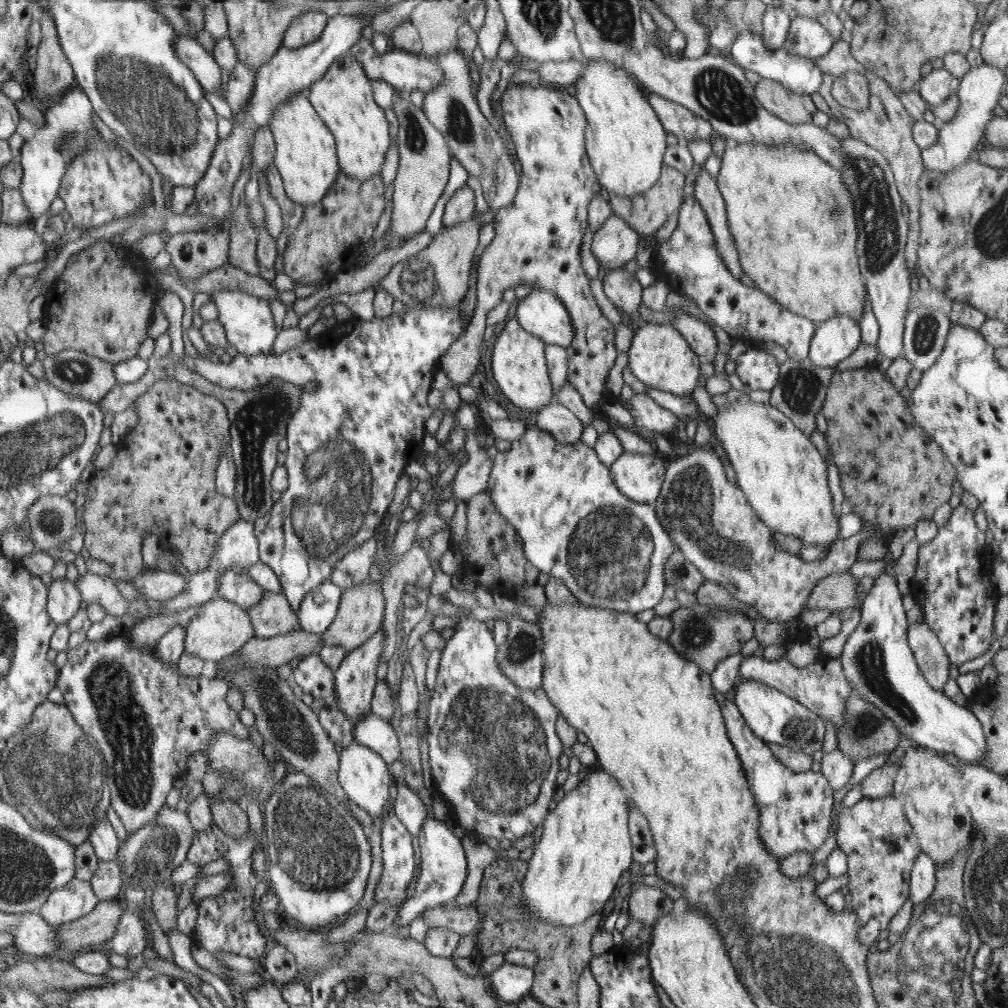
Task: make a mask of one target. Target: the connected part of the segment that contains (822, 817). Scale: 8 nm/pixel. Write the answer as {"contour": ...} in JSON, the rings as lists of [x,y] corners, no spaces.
{"contour":[[[726,699],[723,711],[728,737],[743,762],[751,792],[759,804],[761,826],[758,833],[768,852],[781,860],[796,852],[816,852],[828,838],[835,790],[820,772],[798,773],[795,768],[784,765],[771,748],[755,736],[734,701]]]}

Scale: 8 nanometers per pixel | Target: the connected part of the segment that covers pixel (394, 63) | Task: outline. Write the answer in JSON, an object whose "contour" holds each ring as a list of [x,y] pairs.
{"contour":[[[360,36],[359,43],[351,49],[347,55],[352,60],[359,61],[363,68],[367,71],[367,75],[373,81],[374,79],[382,79],[401,91],[410,94],[414,90],[420,90],[424,94],[432,92],[442,80],[444,80],[444,71],[440,67],[439,62],[430,62],[420,54],[408,53],[407,51],[391,49],[387,54],[378,55],[372,44]]]}

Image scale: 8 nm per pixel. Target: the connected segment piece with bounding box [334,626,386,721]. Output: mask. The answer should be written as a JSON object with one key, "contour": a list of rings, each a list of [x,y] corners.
{"contour":[[[381,626],[380,630],[375,635],[372,635],[368,642],[364,643],[364,646],[350,651],[342,659],[340,666],[334,671],[336,708],[346,713],[350,721],[354,720],[354,717],[358,717],[358,715],[370,710],[372,695],[374,688],[376,688],[376,670],[384,652],[384,638],[386,638],[386,632],[384,632],[384,626]]]}

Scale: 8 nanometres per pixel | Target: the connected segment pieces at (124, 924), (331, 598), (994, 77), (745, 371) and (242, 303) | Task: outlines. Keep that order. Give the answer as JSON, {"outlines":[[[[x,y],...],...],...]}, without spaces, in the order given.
{"outlines":[[[[128,908],[124,910],[116,928],[115,936],[111,939],[116,954],[133,959],[136,956],[143,956],[146,948],[151,946],[141,916],[141,914],[134,914]]],[[[331,579],[312,590],[296,613],[300,629],[323,634],[337,616],[342,592],[343,589],[336,586]]],[[[984,63],[982,66],[974,66],[962,76],[956,90],[956,95],[960,99],[960,106],[956,110],[954,119],[951,122],[940,123],[938,140],[932,146],[921,149],[924,168],[948,173],[948,171],[954,171],[958,165],[966,163],[970,154],[976,153],[981,145],[980,140],[985,138],[986,124],[994,116],[998,97],[1004,94],[1002,90],[1006,78],[1003,74],[1004,71]]],[[[748,349],[736,357],[736,374],[750,390],[772,390],[779,378],[774,355],[763,350]]],[[[227,287],[212,292],[210,301],[215,302],[218,309],[218,320],[224,327],[226,340],[236,346],[240,355],[268,354],[272,342],[276,338],[276,324],[270,312],[269,301],[252,296],[242,290]]]]}

